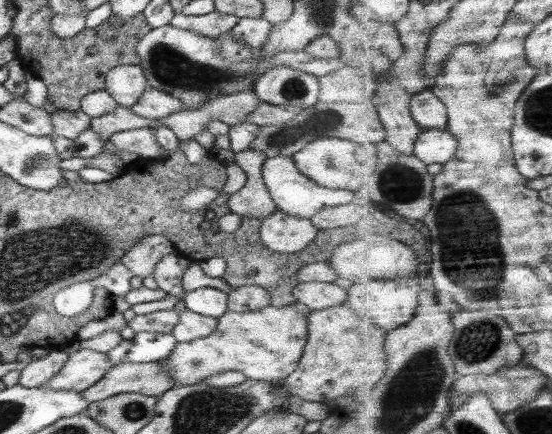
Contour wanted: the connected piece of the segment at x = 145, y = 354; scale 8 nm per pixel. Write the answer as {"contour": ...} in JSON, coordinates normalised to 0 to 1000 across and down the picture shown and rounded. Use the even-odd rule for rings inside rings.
{"contour":[[[254,765],[243,770],[239,781],[223,781],[192,818],[203,843],[217,836],[286,834],[312,816],[319,790],[312,770]]]}

